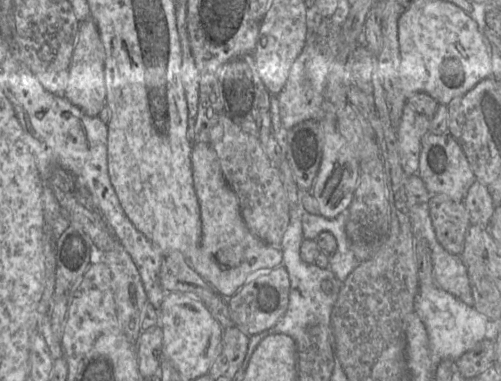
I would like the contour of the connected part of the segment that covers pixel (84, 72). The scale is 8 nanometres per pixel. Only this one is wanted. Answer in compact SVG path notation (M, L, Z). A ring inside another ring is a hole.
M92 17L79 21L65 97L88 116L97 116L105 106L106 87L104 76L105 52L97 25Z

